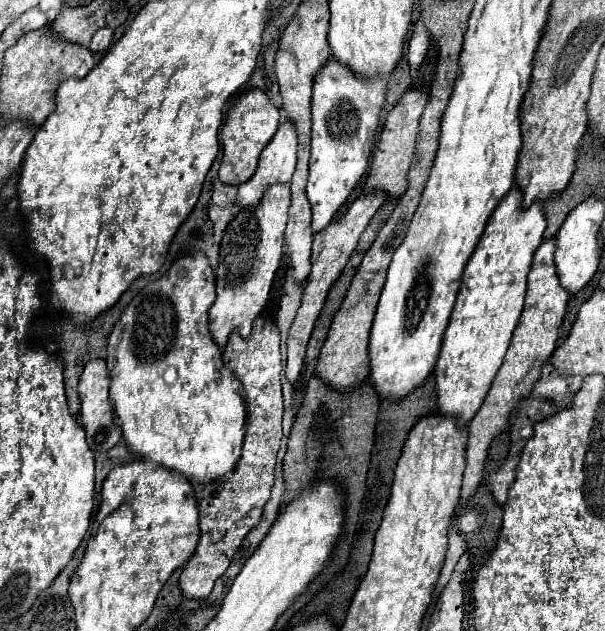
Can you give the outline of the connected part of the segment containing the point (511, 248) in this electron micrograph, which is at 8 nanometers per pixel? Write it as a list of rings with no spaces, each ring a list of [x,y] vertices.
[[[515,183],[489,217],[479,243],[465,265],[461,289],[435,365],[437,407],[443,415],[455,415],[459,423],[469,423],[473,419],[503,363],[513,329],[523,311],[533,253],[541,245],[547,227],[543,203],[535,201],[533,207],[523,207],[521,195],[523,193],[519,193]]]

